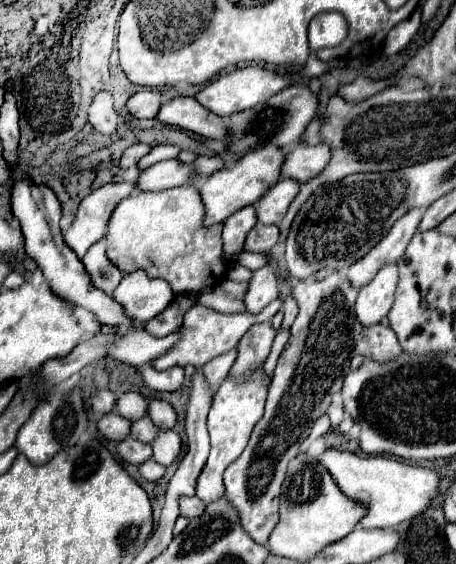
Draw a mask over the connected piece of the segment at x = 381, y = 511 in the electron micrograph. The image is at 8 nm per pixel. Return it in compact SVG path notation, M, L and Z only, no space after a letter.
M326 449L318 459L332 473L334 481L338 481L338 487L350 499L360 501L364 505L364 517L360 519L358 525L360 529L396 527L402 521L422 513L430 505L432 497L438 493L438 483L440 483L438 473L400 463L390 457L358 457L348 451Z

